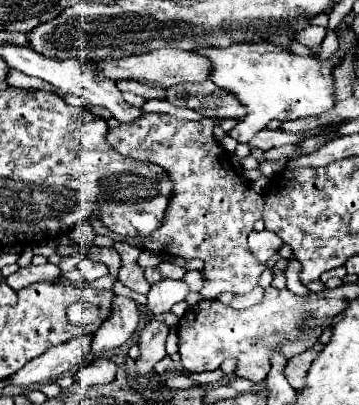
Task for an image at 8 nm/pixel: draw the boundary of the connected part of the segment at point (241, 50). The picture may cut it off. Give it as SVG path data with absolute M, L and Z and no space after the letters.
M235 43L227 49L199 49L197 53L211 61L211 81L221 89L235 93L235 97L247 107L247 117L229 131L229 135L239 143L251 139L271 119L289 121L299 117L319 117L335 107L335 83L331 71L343 57L341 47L327 61L317 57L299 57L287 47L271 43Z

